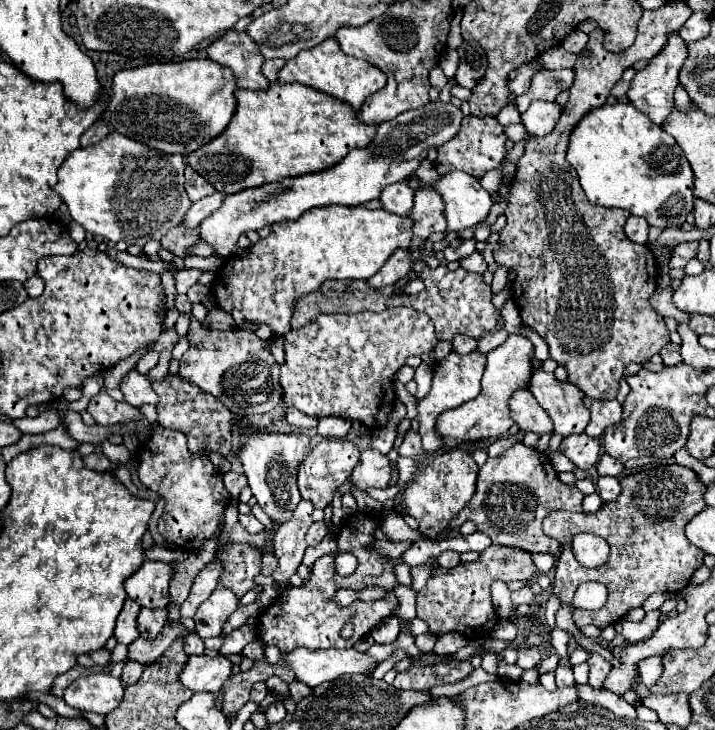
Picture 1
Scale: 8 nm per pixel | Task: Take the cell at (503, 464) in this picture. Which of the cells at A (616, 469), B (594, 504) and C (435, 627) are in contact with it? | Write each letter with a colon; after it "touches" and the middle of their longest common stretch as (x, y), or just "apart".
A: apart
B: touches (581, 504)
C: touches (512, 546)

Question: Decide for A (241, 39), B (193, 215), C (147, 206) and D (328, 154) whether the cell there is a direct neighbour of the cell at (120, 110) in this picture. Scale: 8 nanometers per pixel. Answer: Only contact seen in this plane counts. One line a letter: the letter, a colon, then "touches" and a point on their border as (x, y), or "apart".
A: touches (225, 67)
B: apart
C: touches (146, 144)
D: touches (222, 131)

